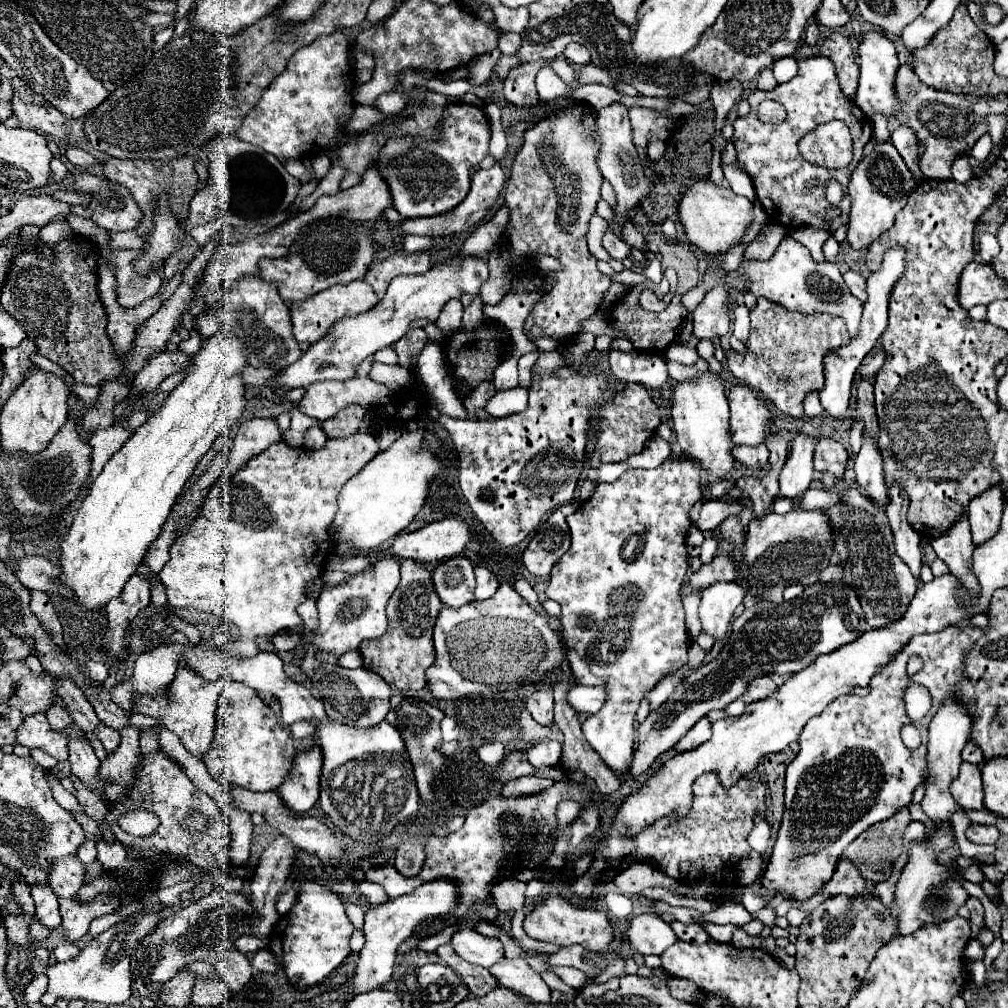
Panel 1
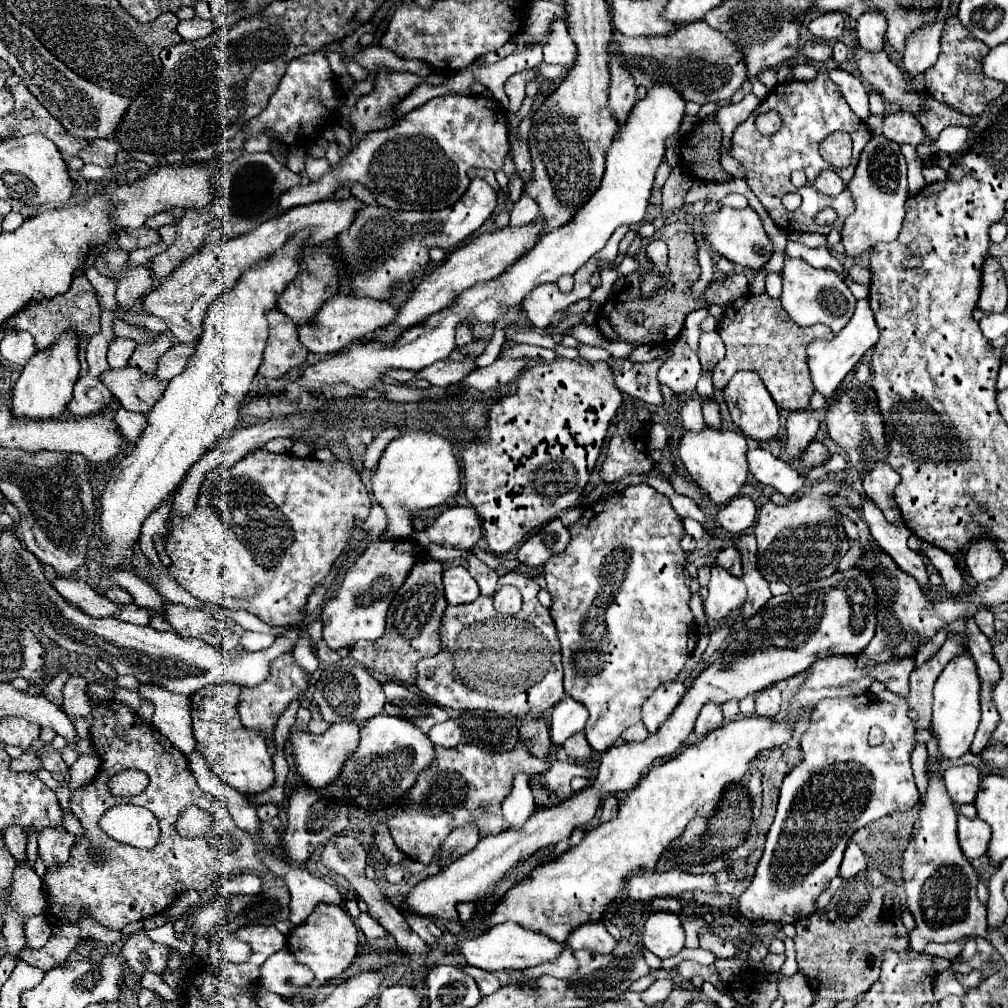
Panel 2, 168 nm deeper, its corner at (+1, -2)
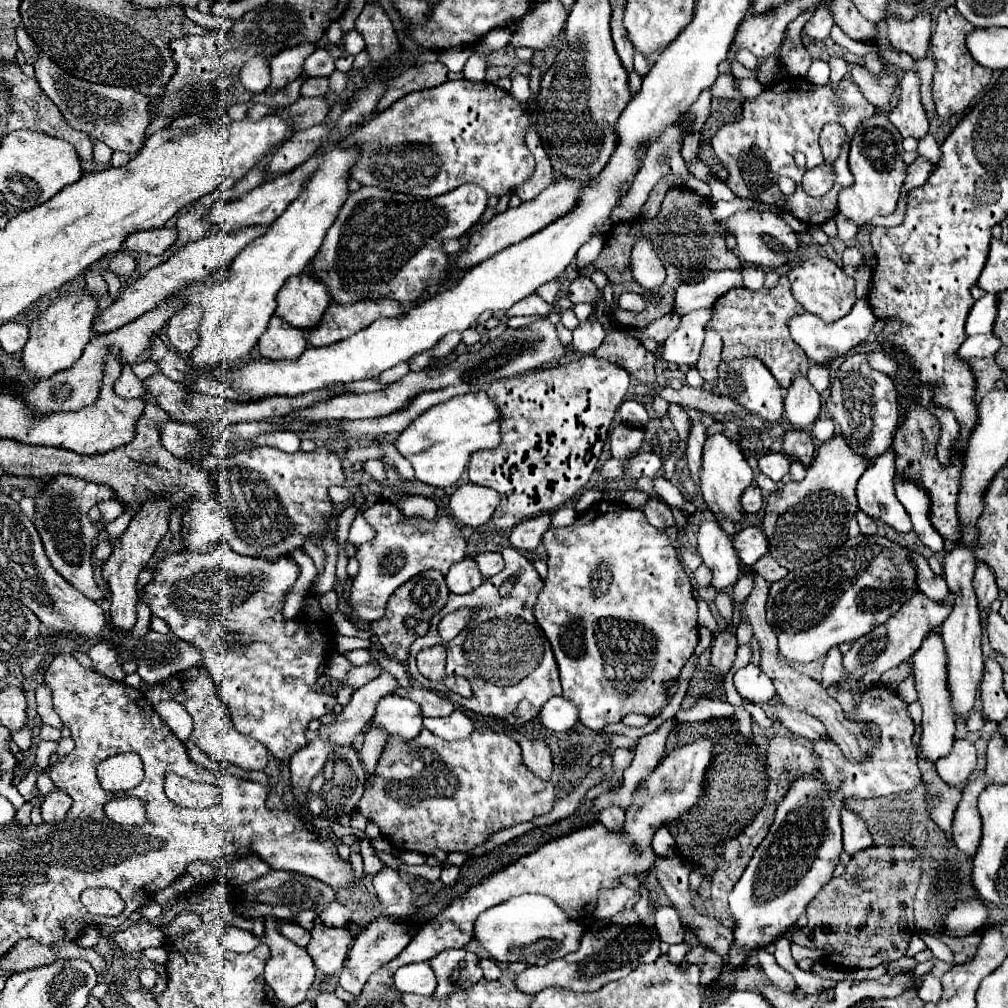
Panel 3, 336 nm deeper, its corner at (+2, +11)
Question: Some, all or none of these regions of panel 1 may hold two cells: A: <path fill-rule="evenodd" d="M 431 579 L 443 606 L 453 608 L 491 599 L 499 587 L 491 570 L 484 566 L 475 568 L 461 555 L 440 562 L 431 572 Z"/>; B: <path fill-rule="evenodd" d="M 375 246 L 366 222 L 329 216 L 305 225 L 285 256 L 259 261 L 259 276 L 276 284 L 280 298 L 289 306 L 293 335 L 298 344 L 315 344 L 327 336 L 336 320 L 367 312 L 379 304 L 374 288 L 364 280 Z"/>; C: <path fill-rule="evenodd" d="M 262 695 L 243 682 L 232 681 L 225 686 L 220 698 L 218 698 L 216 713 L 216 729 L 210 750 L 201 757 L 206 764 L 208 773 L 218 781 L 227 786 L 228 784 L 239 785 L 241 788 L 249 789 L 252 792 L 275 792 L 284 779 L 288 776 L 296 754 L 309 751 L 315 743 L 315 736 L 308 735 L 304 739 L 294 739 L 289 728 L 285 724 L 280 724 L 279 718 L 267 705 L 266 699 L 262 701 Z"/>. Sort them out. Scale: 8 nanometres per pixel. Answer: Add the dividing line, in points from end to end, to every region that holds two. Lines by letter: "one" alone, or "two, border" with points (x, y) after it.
A: two, border (475, 568), (473, 570), (473, 601)
B: two, border (363, 280), (333, 284), (304, 299), (293, 300), (288, 305)
C: one

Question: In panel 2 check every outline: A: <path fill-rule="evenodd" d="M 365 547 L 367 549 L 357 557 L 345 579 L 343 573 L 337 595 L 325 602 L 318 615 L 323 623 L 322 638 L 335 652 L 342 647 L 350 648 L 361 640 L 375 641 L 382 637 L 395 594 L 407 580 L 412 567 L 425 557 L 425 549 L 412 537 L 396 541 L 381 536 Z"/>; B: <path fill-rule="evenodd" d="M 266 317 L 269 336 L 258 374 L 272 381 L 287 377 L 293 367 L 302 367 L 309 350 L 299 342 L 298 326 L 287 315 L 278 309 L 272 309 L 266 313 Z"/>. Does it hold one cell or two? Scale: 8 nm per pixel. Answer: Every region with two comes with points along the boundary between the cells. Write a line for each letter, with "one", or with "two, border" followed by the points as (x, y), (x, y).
A: one
B: one

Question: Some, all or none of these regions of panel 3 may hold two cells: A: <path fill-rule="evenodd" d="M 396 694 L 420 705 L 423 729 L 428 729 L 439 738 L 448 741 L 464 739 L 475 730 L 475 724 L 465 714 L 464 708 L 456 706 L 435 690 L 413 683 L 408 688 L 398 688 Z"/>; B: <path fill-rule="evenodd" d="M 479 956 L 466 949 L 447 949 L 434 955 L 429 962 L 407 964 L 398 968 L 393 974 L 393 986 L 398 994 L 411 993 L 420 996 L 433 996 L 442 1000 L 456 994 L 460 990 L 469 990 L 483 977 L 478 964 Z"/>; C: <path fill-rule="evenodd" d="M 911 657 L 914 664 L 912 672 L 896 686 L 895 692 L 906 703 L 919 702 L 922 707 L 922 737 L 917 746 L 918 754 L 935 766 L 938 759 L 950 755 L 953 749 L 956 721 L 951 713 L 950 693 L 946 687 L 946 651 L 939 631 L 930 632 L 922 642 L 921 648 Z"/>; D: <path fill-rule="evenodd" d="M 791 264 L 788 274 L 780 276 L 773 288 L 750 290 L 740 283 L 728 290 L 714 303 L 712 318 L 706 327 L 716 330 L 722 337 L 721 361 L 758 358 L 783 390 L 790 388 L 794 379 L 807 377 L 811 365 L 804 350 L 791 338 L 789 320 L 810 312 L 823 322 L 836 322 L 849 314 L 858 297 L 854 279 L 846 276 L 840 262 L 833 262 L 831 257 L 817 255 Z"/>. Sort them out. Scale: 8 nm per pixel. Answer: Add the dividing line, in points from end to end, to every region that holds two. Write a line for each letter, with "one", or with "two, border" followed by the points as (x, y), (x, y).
A: two, border (456, 706), (446, 715), (423, 717)
B: two, border (429, 962), (436, 979), (432, 995)
C: two, border (912, 672), (914, 687), (917, 701)
D: two, border (785, 276), (789, 282), (792, 296), (806, 311)

